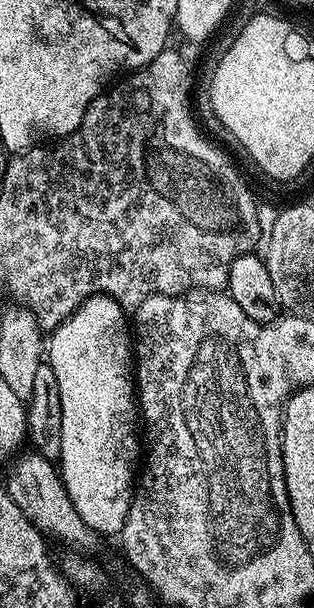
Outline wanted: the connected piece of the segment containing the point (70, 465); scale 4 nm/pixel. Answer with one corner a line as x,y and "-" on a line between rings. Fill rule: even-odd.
89,296
47,336
47,363
55,370
63,406
59,473
75,510
102,537
116,537
123,530
135,488
133,467
139,464
135,348
125,316
126,309
113,296

